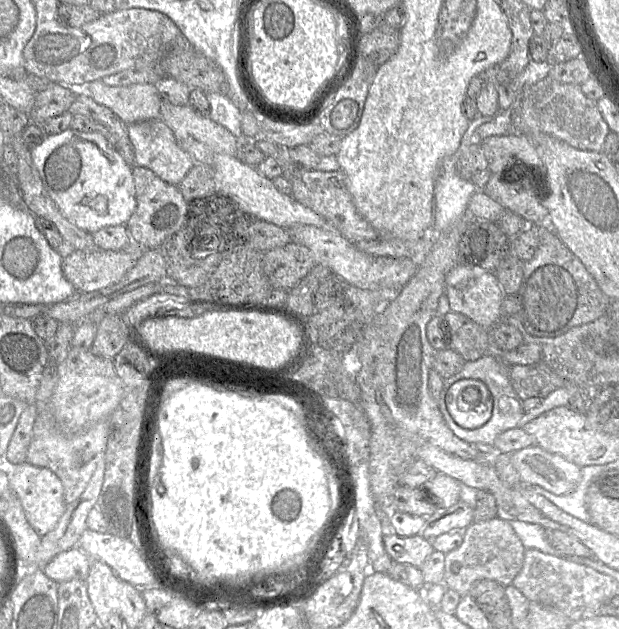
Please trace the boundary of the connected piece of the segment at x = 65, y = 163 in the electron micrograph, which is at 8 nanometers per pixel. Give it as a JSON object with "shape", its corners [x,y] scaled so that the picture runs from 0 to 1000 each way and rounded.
{"shape":[[[111,203],[97,213],[76,215],[65,231],[50,238],[50,248],[53,259],[63,273],[71,299],[78,305],[79,312],[90,323],[100,340],[126,362],[152,370],[173,359],[204,358],[213,340],[218,337],[221,320],[215,283],[215,266],[202,258],[194,243],[184,234],[181,234],[173,221],[162,211],[129,210]]]}

